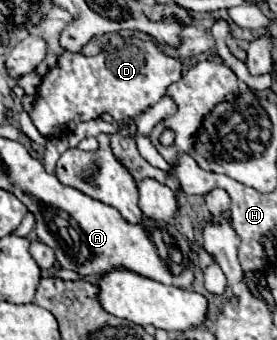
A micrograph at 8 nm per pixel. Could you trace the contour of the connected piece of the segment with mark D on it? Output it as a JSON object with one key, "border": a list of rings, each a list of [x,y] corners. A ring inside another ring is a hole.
{"border":[[[110,35],[110,43],[94,57],[86,57],[82,53],[74,55],[68,51],[62,53],[58,57],[56,67],[42,77],[42,83],[38,87],[34,107],[30,111],[30,119],[36,125],[36,129],[44,137],[52,137],[52,135],[58,137],[58,135],[68,135],[78,123],[96,119],[102,113],[110,113],[114,121],[124,123],[124,121],[138,117],[148,107],[156,105],[166,95],[166,89],[182,77],[182,65],[178,59],[162,55],[158,51],[156,43],[144,41],[144,39],[150,39],[150,37],[144,37],[144,35]]]}

